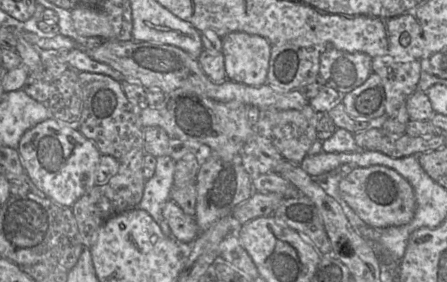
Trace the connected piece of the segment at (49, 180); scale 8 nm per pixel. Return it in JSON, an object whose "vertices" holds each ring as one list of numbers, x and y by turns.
{"vertices":[[54,118,27,130,17,149,30,183,54,202,72,207,97,185,97,170,101,153,74,125,64,125]]}

